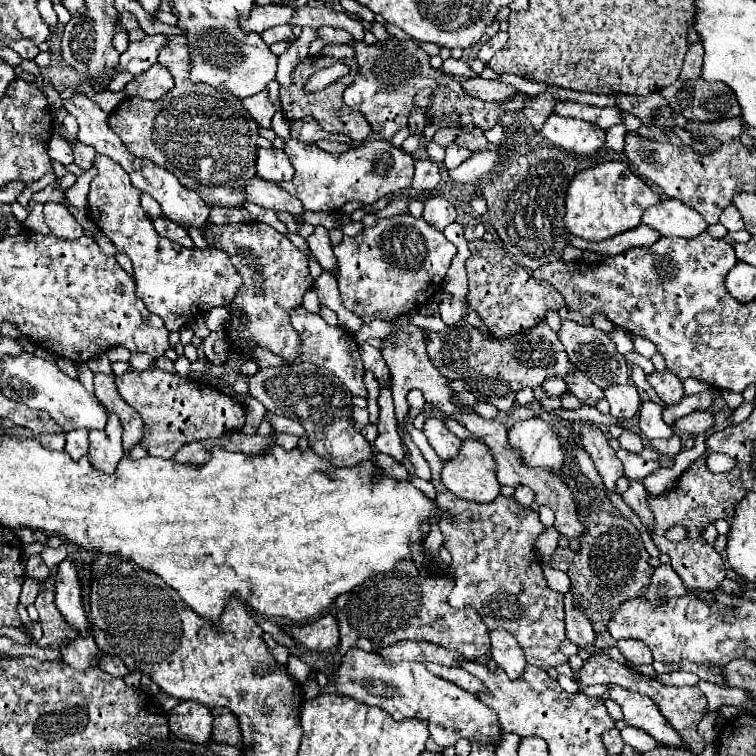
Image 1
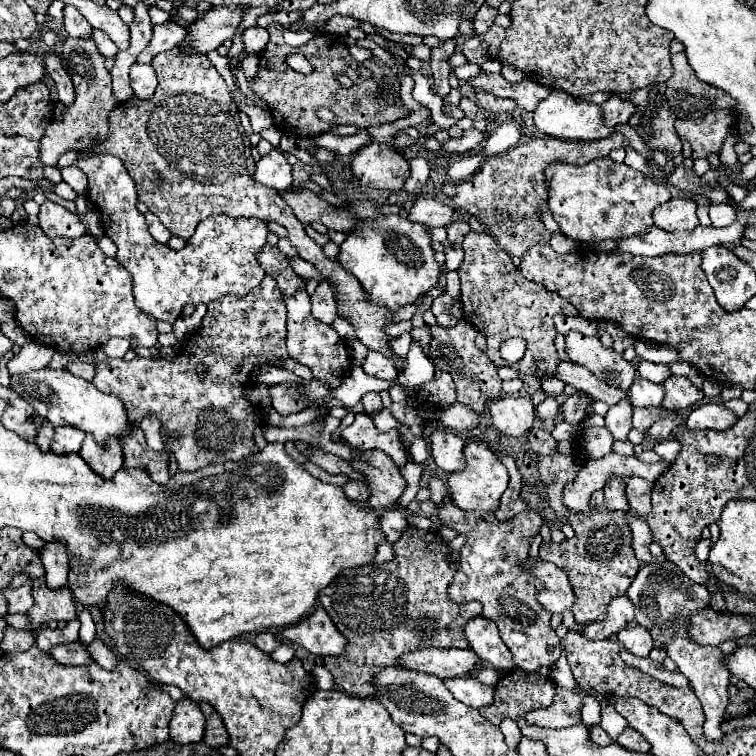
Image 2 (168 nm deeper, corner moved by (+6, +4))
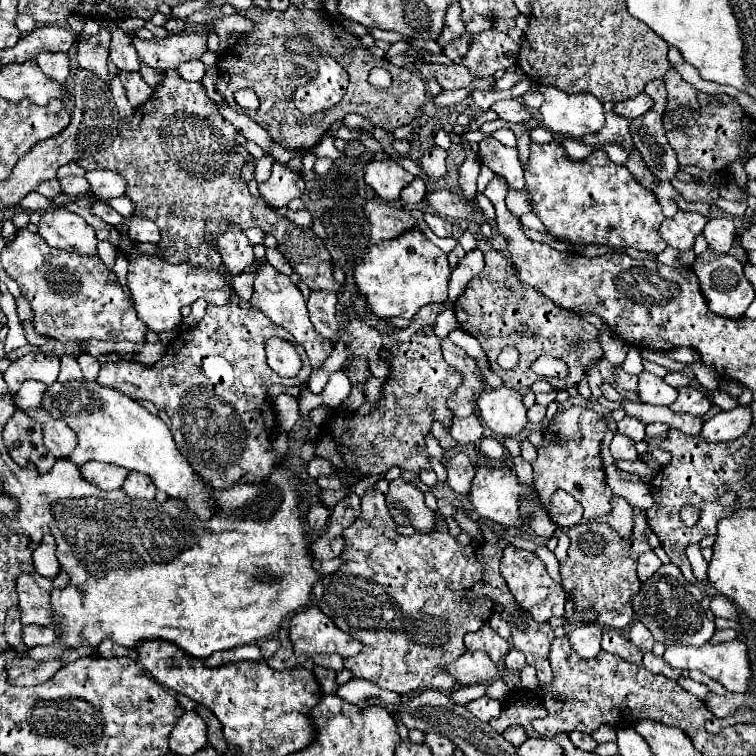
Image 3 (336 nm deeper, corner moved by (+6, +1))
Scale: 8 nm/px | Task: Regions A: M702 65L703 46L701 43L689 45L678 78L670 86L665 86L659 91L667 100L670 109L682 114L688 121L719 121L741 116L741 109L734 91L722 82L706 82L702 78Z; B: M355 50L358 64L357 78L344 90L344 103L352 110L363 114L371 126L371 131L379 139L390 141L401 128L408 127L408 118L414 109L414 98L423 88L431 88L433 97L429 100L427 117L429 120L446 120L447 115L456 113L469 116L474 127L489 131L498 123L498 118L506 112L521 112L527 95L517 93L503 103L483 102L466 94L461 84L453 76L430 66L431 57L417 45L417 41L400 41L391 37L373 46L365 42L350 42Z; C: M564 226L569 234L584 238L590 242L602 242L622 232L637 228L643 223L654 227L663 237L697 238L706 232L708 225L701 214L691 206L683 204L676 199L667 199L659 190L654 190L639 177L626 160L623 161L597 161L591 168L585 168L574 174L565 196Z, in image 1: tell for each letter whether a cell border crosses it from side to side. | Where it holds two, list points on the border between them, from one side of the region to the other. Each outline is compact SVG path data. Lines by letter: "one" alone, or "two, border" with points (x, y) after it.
A: one
B: one
C: two, border (664, 198), (656, 205), (650, 206), (644, 211), (641, 216), (642, 222)

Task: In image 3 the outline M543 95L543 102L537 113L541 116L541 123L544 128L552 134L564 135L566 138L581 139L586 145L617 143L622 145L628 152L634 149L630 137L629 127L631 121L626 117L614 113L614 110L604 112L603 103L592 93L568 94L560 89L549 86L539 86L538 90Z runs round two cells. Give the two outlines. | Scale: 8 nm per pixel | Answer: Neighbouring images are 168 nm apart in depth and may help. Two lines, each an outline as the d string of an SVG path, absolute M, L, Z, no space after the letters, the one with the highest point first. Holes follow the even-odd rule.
M539 86L537 91L543 95L542 106L537 113L541 116L543 127L551 131L552 134L559 133L559 135L564 135L566 138L581 139L603 129L605 124L603 103L592 93L568 94L549 86Z
M614 110L605 113L605 124L603 129L591 136L584 136L581 141L586 145L604 144L604 143L617 143L622 145L628 152L634 149L633 141L630 137L629 127L631 121L626 117L614 113Z

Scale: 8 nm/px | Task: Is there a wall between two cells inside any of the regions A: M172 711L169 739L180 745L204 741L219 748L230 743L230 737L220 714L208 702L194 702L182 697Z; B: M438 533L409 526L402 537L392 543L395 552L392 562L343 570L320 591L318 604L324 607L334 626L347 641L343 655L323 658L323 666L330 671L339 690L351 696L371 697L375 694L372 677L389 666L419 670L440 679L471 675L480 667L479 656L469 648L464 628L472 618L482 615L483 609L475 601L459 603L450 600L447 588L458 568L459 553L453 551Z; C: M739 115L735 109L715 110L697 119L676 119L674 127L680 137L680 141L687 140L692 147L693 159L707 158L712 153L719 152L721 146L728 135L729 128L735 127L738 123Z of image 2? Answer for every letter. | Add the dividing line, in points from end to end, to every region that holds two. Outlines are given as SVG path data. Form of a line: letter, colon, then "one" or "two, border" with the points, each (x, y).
A: two, border (199, 703), (199, 710), (205, 720), (203, 740)
B: two, border (468, 647), (428, 646), (421, 649), (408, 650), (398, 659), (400, 665)
C: one

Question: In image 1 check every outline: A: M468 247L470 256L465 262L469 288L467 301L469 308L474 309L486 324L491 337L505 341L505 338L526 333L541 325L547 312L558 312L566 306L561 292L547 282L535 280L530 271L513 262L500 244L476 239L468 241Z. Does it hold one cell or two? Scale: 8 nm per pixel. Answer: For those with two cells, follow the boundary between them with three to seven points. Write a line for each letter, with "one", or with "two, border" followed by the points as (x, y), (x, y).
A: one

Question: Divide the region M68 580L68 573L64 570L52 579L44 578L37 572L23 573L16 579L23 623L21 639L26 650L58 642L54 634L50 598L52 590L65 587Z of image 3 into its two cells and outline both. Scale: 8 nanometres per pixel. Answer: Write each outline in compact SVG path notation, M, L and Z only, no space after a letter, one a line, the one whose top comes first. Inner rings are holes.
M61 570L52 579L44 578L37 572L23 573L16 579L16 594L23 626L53 626L51 592L67 585L68 573Z
M35 624L23 626L21 639L22 644L26 646L26 650L36 646L52 645L52 643L58 642L57 638L55 638L53 626L46 627Z

